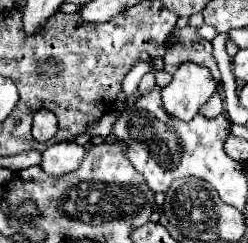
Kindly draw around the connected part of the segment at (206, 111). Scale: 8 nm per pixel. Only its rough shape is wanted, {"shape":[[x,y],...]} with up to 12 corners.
{"shape":[[220,93],[200,107],[204,117],[216,117],[224,109]]}

